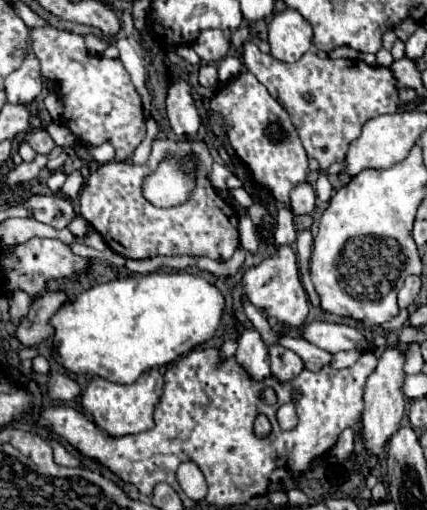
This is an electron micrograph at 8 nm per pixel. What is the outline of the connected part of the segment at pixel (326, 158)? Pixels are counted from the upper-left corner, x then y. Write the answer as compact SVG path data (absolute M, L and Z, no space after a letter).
M254 41L246 43L242 59L246 69L286 109L306 155L320 163L316 197L320 205L326 205L332 195L332 185L326 179L328 167L346 157L348 145L360 137L360 129L368 119L398 113L400 99L392 71L386 67L370 67L360 59L322 59L312 51L304 53L296 63L284 63L276 61L268 53L262 53Z

